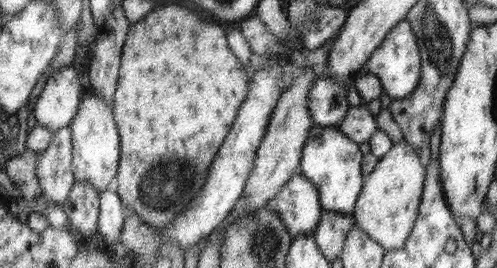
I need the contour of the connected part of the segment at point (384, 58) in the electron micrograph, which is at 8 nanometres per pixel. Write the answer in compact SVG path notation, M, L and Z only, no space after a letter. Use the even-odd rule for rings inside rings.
M408 19L401 21L392 31L380 49L373 53L365 71L377 75L381 79L383 90L391 99L404 99L410 97L421 83L421 49L412 24Z

